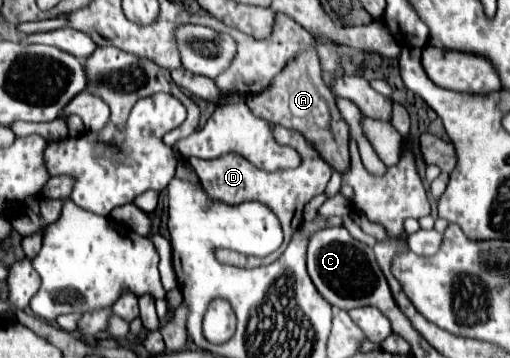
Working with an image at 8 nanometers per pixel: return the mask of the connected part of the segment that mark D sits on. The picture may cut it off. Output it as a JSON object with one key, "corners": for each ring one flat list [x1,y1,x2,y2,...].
{"corners":[[273,125,273,137,279,145,289,145,293,147,299,157,301,157,301,165,295,167,295,169,281,169,281,171,261,171,257,169,253,163,249,163,245,157,241,155,235,155,235,153,229,153,229,155,221,155,215,159,195,159,195,157,189,157,189,165,195,169,199,181,201,181,201,187,207,191,207,195,211,195,213,199,219,199,219,201,225,201,225,203,231,203,231,205,237,205,237,203,243,203,243,201,261,201,265,205,269,205,273,209,273,213,279,217,281,221,281,227,285,231,285,241,283,245,267,255,267,257,251,257,251,255,233,255,233,265,239,265,239,267,259,267,259,265,269,265,273,263,275,259,279,259,279,255,287,249,289,241,291,241,291,235,295,231,295,211,299,215,299,209,305,207,305,203,323,193,329,179,331,179,331,165,319,155,319,151,299,133,299,131,291,131,291,129,285,129,281,125]]}

